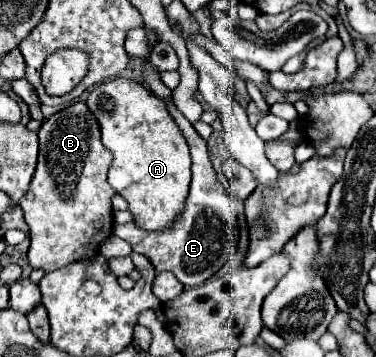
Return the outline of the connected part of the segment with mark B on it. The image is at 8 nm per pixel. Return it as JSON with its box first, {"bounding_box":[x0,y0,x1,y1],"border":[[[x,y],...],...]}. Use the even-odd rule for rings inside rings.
{"bounding_box":[21,102,115,272],"border":[[[77,102],[39,128],[39,162],[27,194],[21,198],[25,222],[29,224],[29,264],[45,272],[65,264],[93,258],[99,244],[113,230],[111,198],[115,190],[107,182],[113,154],[101,142],[101,128],[85,102]]]}

